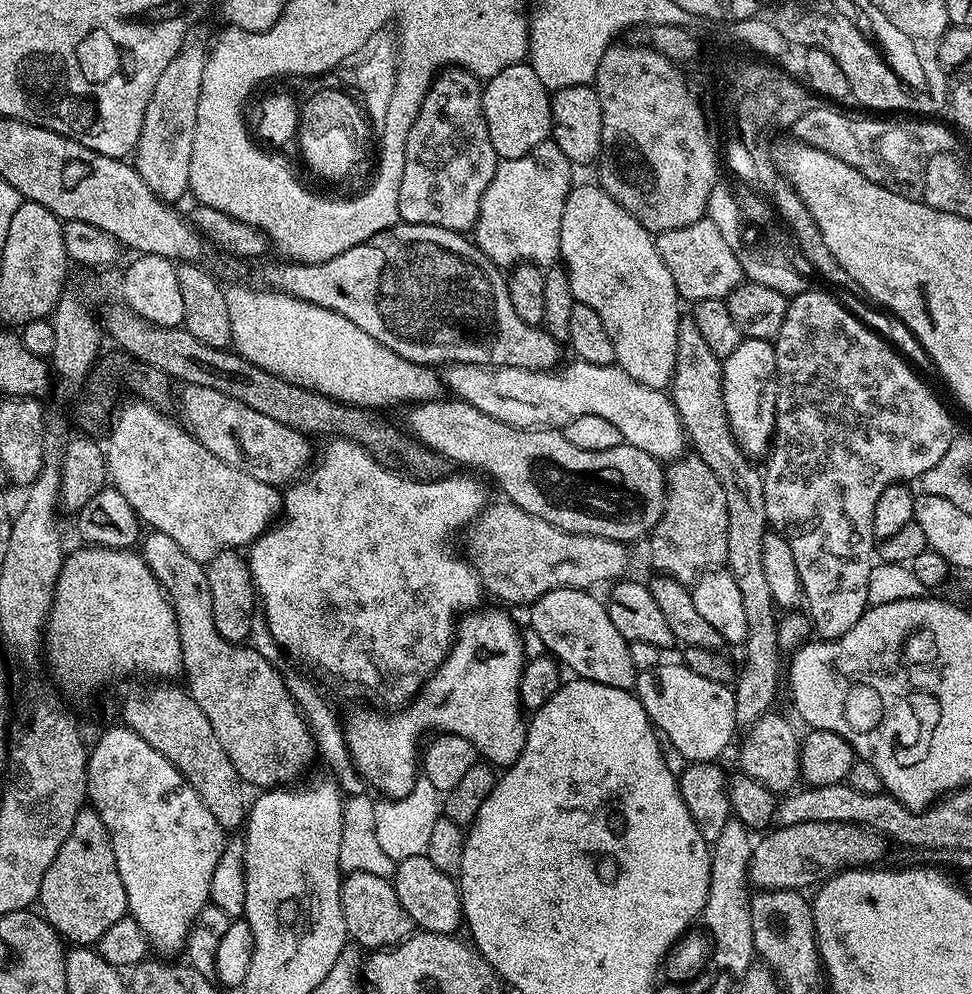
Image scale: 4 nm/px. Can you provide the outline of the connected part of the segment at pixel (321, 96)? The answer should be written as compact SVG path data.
M322 90L301 105L296 146L299 146L305 164L316 175L326 180L340 180L346 177L361 162L368 146L370 125L367 117L359 103L347 91L344 92Z

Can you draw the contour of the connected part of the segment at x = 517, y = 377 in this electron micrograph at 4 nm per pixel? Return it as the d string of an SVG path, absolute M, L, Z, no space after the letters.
M578 359L571 363L547 372L453 364L443 369L442 380L453 397L515 428L563 426L574 418L582 418L582 414L599 414L622 430L625 444L646 450L646 454L661 462L671 462L685 451L684 424L667 391L642 386L642 382L634 382L630 374L615 366L594 366Z

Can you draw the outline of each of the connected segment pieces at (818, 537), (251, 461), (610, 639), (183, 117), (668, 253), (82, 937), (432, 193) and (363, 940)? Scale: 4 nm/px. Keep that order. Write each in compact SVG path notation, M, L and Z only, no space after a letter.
M809 290L789 299L786 318L782 322L782 330L778 330L774 347L776 425L772 431L771 445L766 453L768 465L763 465L762 468L766 514L771 531L786 538L790 546L790 554L794 554L794 566L798 566L798 578L806 601L806 615L815 635L822 640L837 640L842 634L846 634L846 630L850 630L850 626L854 626L854 622L858 622L858 618L862 618L864 611L870 607L868 602L870 570L878 552L878 541L874 534L874 506L878 506L878 498L882 490L886 490L888 484L915 481L944 457L946 450L954 443L952 416L944 409L943 402L919 380L920 376L914 371L913 365L892 344L881 339L863 321L856 319L844 308L839 299L836 301L834 297L827 296L824 292Z
M186 384L179 390L179 419L183 427L192 433L194 439L202 442L214 458L222 458L222 462L246 470L246 474L258 478L258 482L273 486L293 483L309 467L313 459L312 448L308 445L311 444L309 437L304 433L282 426L282 422L274 422L274 418L266 418L266 414L250 410L246 402L230 398L230 394L218 394L218 390L210 390L210 386Z
M559 588L542 594L542 598L530 605L532 628L548 647L545 649L567 671L569 668L573 677L615 688L635 689L637 670L634 662L630 662L628 641L618 634L614 622L610 622L610 614L606 614L603 603L592 595L583 588Z
M185 46L158 74L158 82L154 82L154 94L150 94L150 102L146 106L146 118L142 118L142 130L136 143L134 153L134 167L143 180L148 183L148 188L166 204L175 205L190 189L190 158L194 154L194 130L198 126L198 94L202 92L202 74L204 73L205 49Z
M705 218L678 230L666 230L655 237L656 249L674 278L676 294L684 302L724 300L737 286L745 283L738 253L722 238L714 222Z
M81 810L74 818L66 842L62 842L42 878L38 908L61 937L68 942L73 940L71 943L76 946L95 945L118 918L128 915L126 886L122 886L122 874L118 874L112 838L95 810Z
M450 66L443 69L432 81L431 87L424 95L422 106L414 118L414 126L410 126L406 138L406 162L402 166L402 182L398 186L398 210L400 220L406 224L425 224L426 226L442 226L451 232L467 233L475 229L476 220L480 217L480 203L482 194L486 194L486 186L490 186L490 178L494 178L494 170L498 157L494 150L494 142L490 142L490 130L486 126L482 98L484 97L481 81L472 73L459 66Z
M349 872L340 881L340 901L349 937L357 940L355 943L361 949L390 948L400 944L414 931L410 914L402 910L402 902L398 902L396 886L391 879L378 877L377 874Z

